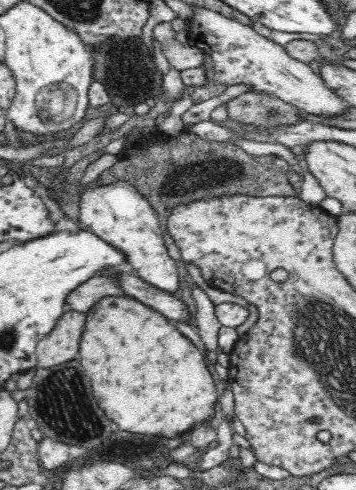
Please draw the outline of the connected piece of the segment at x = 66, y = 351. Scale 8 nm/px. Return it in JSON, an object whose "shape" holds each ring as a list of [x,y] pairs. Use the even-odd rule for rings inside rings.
{"shape":[[[67,309],[61,315],[55,328],[37,343],[37,367],[51,368],[77,358],[85,318],[85,314],[78,310]]]}

